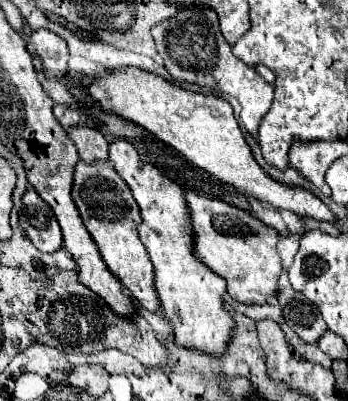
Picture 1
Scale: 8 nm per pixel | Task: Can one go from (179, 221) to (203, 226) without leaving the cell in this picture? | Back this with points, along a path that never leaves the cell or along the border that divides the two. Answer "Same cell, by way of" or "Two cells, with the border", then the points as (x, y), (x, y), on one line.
Two cells, with the border (185, 192), (185, 200), (190, 208), (191, 223), (195, 234), (195, 254), (214, 273), (225, 279), (227, 294)

